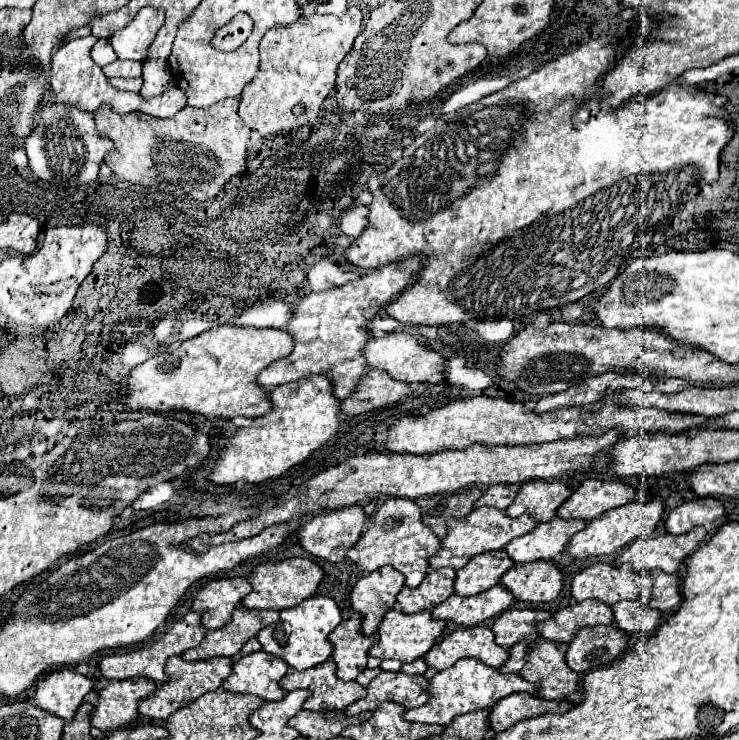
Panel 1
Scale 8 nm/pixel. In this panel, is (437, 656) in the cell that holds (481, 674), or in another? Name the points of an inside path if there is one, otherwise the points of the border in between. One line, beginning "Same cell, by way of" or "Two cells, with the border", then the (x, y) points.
Two cells, with the border (439, 671), (446, 670), (459, 660), (465, 658), (481, 660), (482, 663), (488, 664), (491, 668), (499, 669)

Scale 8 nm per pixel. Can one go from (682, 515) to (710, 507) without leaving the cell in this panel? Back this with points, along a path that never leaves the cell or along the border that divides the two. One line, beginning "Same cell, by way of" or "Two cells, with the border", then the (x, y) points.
Same cell, by way of (684, 514)

